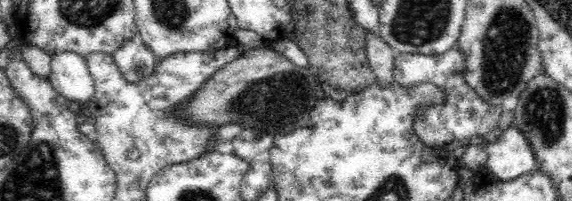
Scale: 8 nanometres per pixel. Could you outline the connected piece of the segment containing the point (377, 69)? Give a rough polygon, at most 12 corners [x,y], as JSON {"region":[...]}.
{"region":[[367,32],[366,57],[380,87],[391,87],[398,52]]}

